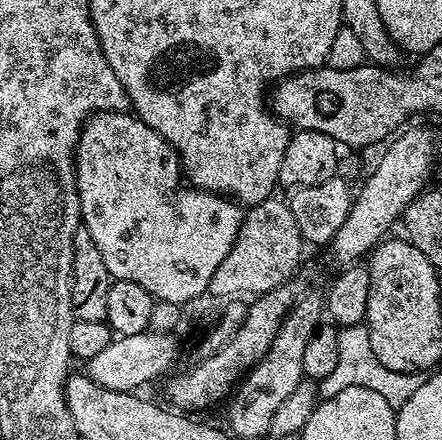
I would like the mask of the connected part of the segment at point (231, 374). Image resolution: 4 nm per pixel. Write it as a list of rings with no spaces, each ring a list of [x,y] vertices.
[[[292,285],[275,287],[273,291],[255,296],[247,304],[243,325],[235,331],[232,340],[228,344],[204,357],[208,359],[202,360],[197,367],[192,367],[189,371],[174,376],[165,385],[164,391],[168,394],[169,399],[167,402],[173,408],[183,409],[188,413],[198,413],[196,411],[202,407],[208,407],[211,403],[216,403],[222,398],[225,400],[233,392],[237,384],[248,375],[249,371],[271,349],[274,339],[279,335],[279,329],[283,325],[285,316],[295,306],[297,300],[298,292],[296,293]]]

